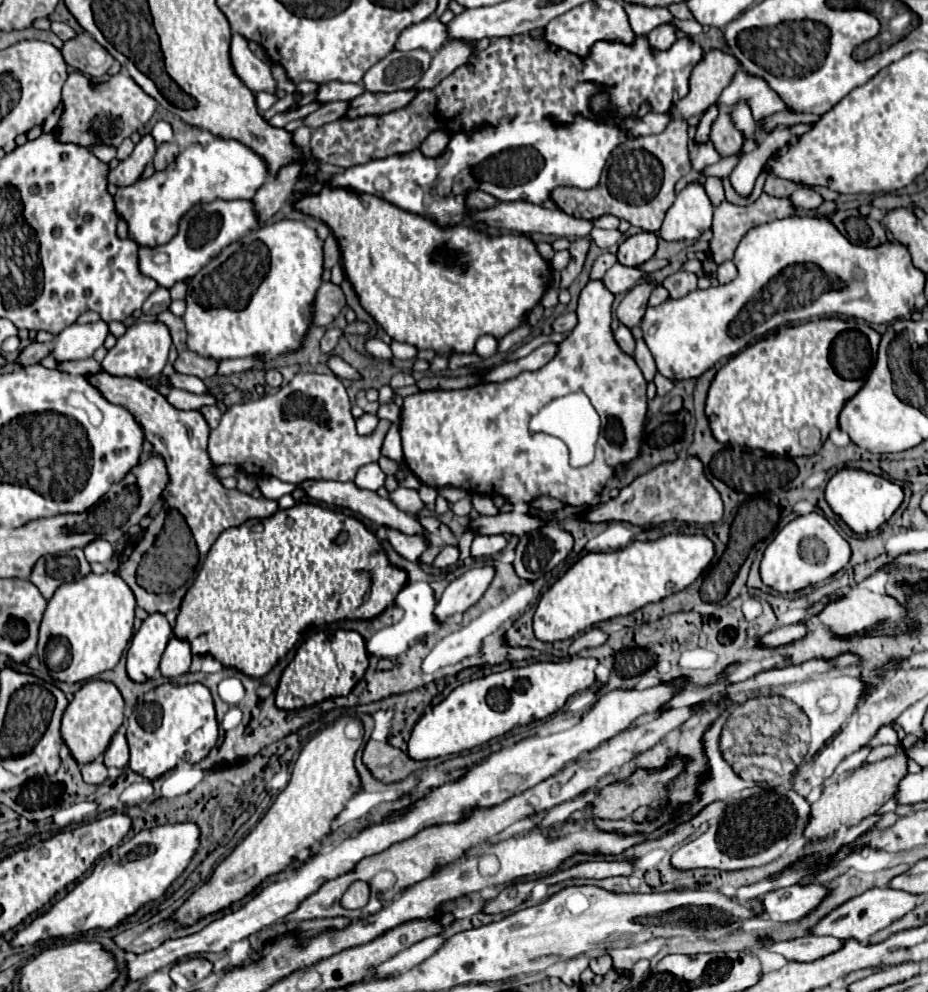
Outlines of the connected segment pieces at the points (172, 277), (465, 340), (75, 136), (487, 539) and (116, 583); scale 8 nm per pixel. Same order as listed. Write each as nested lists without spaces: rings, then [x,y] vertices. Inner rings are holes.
[[[216,199],[214,203],[202,203],[202,207],[194,207],[194,211],[186,213],[186,219],[182,219],[182,227],[178,231],[178,235],[156,249],[148,249],[148,251],[140,251],[140,271],[148,277],[152,277],[158,285],[170,289],[176,281],[184,281],[186,277],[194,277],[210,259],[214,259],[214,255],[218,255],[224,247],[228,247],[230,243],[238,241],[242,235],[246,235],[252,227],[256,225],[256,215],[252,211],[252,203],[246,199],[240,201],[222,201]],[[156,253],[166,253],[170,259],[164,265],[154,263]]]
[[[328,181],[322,183],[322,189],[320,193],[304,193],[302,199],[294,201],[292,203],[292,209],[304,213],[304,215],[310,215],[310,217],[316,217],[318,221],[326,223],[336,241],[338,241],[338,247],[340,247],[340,253],[342,253],[342,265],[344,265],[344,273],[348,277],[348,281],[352,283],[358,299],[360,299],[360,305],[370,311],[370,315],[374,317],[374,321],[394,339],[394,341],[404,341],[404,343],[412,343],[416,345],[418,349],[434,349],[438,351],[438,355],[448,355],[450,351],[456,351],[456,353],[472,353],[474,351],[474,343],[480,335],[494,335],[496,339],[502,339],[508,331],[516,329],[522,325],[526,313],[540,301],[542,293],[546,291],[546,277],[550,273],[550,267],[548,263],[540,257],[540,253],[536,251],[536,245],[524,237],[524,235],[502,235],[502,237],[490,237],[486,235],[484,231],[476,231],[468,225],[458,225],[458,227],[448,227],[448,229],[440,229],[432,219],[428,217],[422,217],[422,215],[414,215],[414,213],[408,213],[404,209],[398,209],[396,205],[376,197],[376,195],[366,195],[366,193],[358,193],[354,189],[332,189],[332,185]],[[436,251],[442,253],[440,259],[436,259]]]
[[[74,71],[68,75],[64,83],[62,103],[64,103],[64,111],[58,123],[62,129],[60,139],[78,143],[82,147],[88,147],[90,143],[96,141],[104,141],[118,147],[122,139],[142,129],[146,121],[152,117],[154,109],[158,107],[158,103],[150,95],[146,95],[128,73],[112,75],[108,83],[98,83],[92,89],[90,79],[84,77],[80,71]]]
[[[476,535],[472,543],[472,555],[474,557],[488,557],[506,547],[508,539],[504,535]]]
[[[88,573],[78,581],[64,583],[48,601],[48,609],[39,626],[36,654],[39,659],[45,659],[49,640],[52,637],[64,637],[70,643],[72,659],[66,669],[52,671],[52,677],[66,683],[78,683],[108,671],[118,663],[128,639],[132,637],[134,609],[134,593],[118,573]]]

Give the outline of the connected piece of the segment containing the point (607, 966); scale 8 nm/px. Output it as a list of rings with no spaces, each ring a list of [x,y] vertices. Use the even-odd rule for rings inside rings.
[[[600,953],[596,957],[590,959],[590,969],[594,973],[600,973],[600,975],[606,975],[610,969],[612,969],[612,957],[606,955],[606,953]]]

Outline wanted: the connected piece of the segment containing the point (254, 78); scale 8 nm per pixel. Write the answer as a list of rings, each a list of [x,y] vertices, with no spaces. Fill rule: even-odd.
[[[234,33],[232,37],[232,45],[230,45],[230,59],[234,63],[234,71],[236,75],[244,81],[244,85],[252,91],[268,91],[272,93],[272,67],[268,61],[258,59],[250,49],[248,49],[248,41]]]

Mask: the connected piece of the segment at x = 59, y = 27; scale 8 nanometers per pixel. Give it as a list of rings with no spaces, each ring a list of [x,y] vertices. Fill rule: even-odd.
[[[52,21],[52,25],[50,25],[50,31],[54,31],[62,41],[66,41],[66,39],[72,39],[76,33],[74,33],[74,29],[70,29],[66,23],[56,23],[56,21]]]

